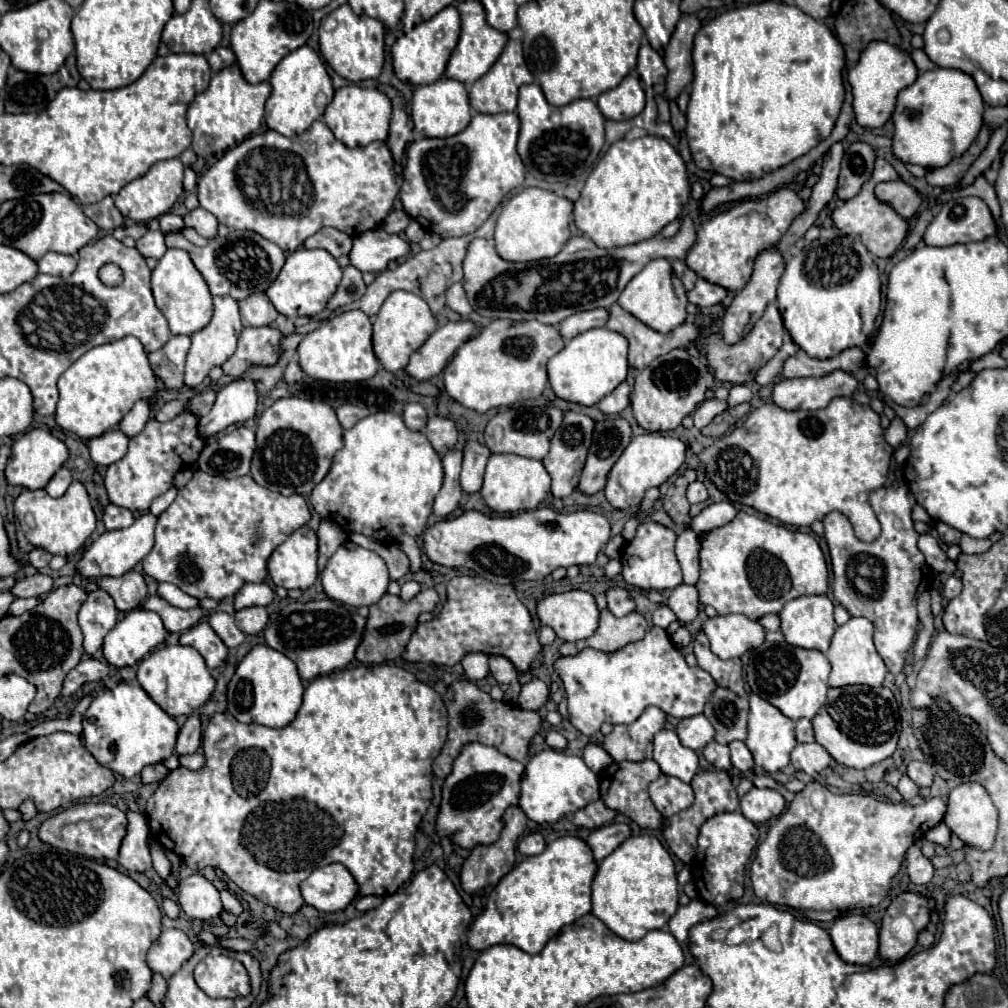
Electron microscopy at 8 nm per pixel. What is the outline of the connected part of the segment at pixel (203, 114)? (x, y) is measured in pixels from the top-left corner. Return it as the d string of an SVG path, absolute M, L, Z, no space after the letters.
M230 65L212 75L212 81L206 91L198 93L186 111L186 123L192 131L192 149L198 157L220 155L230 147L242 143L248 135L256 133L262 125L264 117L264 103L270 95L270 83L248 83L238 65Z

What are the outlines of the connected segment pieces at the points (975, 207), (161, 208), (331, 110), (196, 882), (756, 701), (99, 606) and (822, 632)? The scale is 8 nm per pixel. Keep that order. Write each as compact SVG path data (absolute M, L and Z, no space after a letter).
M954 197L940 207L938 215L928 225L924 233L924 243L934 247L948 247L956 243L984 241L986 237L992 237L992 235L996 235L996 223L992 219L988 205L978 197Z
M168 159L168 161L158 161L144 177L128 183L126 187L120 189L120 193L114 197L114 203L118 211L132 219L132 221L150 221L156 219L164 213L170 211L170 207L176 203L176 199L182 195L182 177L184 177L184 165L180 159Z
M346 85L336 89L332 103L326 107L322 121L330 127L336 139L340 139L348 147L368 145L372 141L386 141L388 127L392 117L392 101L380 89L366 89L358 85Z
M190 875L178 881L178 903L190 919L210 921L222 913L218 889L202 875Z
M750 695L750 719L748 719L748 749L754 755L754 763L762 767L766 773L776 773L790 763L790 751L796 747L794 739L794 721L784 717L780 709L760 699L758 695Z
M92 591L82 603L78 613L78 623L84 633L84 653L94 655L106 637L106 633L116 625L118 609L106 591Z
M806 595L806 597L796 597L788 601L780 613L782 619L782 633L790 645L804 647L804 649L818 649L822 653L828 651L830 639L836 631L834 623L834 605L826 595Z

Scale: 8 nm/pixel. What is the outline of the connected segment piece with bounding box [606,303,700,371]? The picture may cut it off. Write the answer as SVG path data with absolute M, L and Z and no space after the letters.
M614 303L608 311L610 311L610 317L608 317L606 327L628 339L628 343L630 343L628 363L630 363L630 367L634 367L638 371L642 371L648 363L652 363L652 359L666 355L668 351L672 351L676 347L686 347L700 333L698 327L694 327L692 323L684 323L670 333L658 333L658 331L650 329L648 325L640 323L628 311L624 311L618 303Z

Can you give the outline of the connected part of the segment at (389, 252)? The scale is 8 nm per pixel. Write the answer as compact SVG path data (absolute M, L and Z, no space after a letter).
M372 229L354 239L354 247L350 251L350 263L360 271L380 273L388 267L388 263L402 259L410 253L410 243L400 235L386 233L384 229Z

